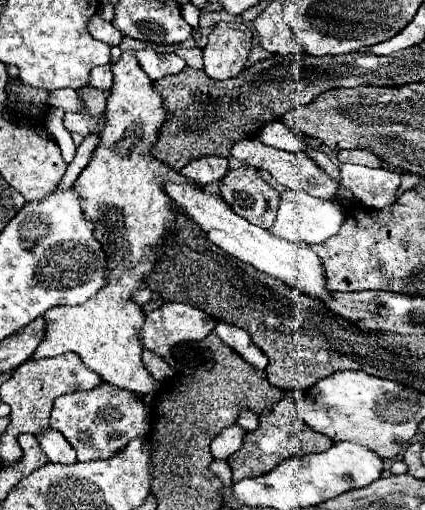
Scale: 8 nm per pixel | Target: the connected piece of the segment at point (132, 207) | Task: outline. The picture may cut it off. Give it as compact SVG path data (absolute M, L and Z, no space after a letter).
M125 50L111 66L111 72L115 74L115 82L107 98L109 124L105 132L99 134L99 144L89 164L73 184L75 192L81 196L83 216L93 222L93 234L105 250L109 272L105 286L85 304L55 306L45 312L47 334L33 358L77 352L85 366L97 372L105 382L135 394L151 394L157 392L161 384L149 376L141 360L141 326L145 312L131 296L145 284L147 274L155 270L157 254L177 228L177 214L183 212L163 186L171 182L197 186L197 182L151 156L151 146L157 142L157 130L165 120L165 110L159 94L153 90L153 82L141 72L133 50Z

